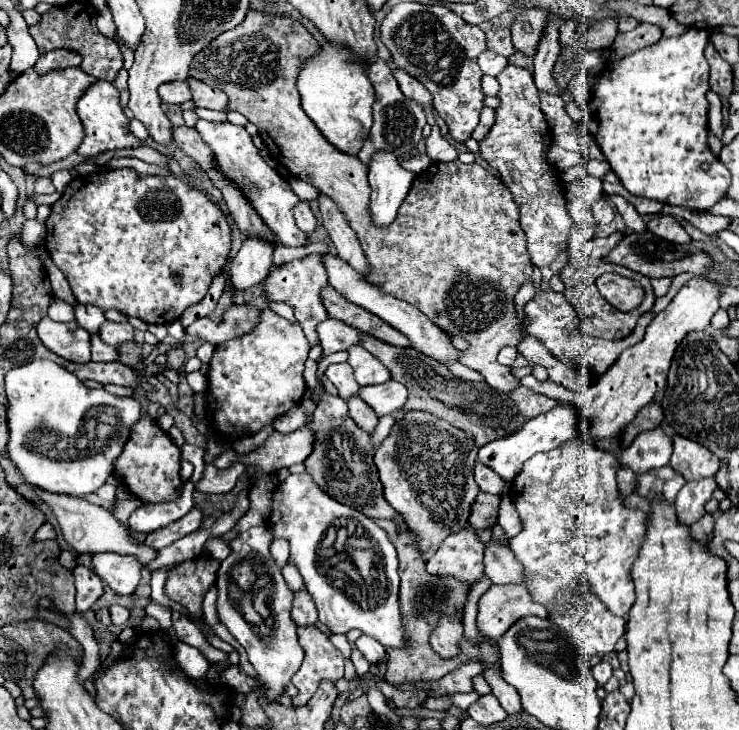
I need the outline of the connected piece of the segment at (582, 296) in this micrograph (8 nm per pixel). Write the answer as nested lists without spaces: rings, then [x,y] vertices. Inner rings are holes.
[[[616,231],[616,233],[612,233],[612,235],[604,237],[604,239],[592,239],[592,241],[588,241],[588,243],[592,243],[592,259],[590,259],[590,265],[578,265],[578,267],[566,265],[566,267],[562,269],[560,279],[562,279],[562,283],[566,285],[564,297],[566,297],[566,299],[572,303],[572,307],[576,309],[576,313],[578,313],[578,317],[580,317],[580,321],[582,321],[582,323],[580,323],[580,331],[584,331],[584,335],[602,337],[602,339],[622,339],[622,337],[626,337],[626,335],[632,333],[632,329],[634,329],[634,325],[636,325],[636,319],[638,319],[642,313],[650,311],[652,305],[654,305],[654,301],[656,301],[654,289],[652,289],[648,277],[644,277],[644,275],[640,275],[640,273],[634,273],[634,271],[630,271],[630,269],[626,269],[626,267],[622,267],[622,265],[610,263],[610,261],[604,257],[604,255],[608,255],[608,253],[612,251],[612,247],[616,247],[622,239],[624,239],[624,233],[620,233],[620,231]],[[608,271],[620,273],[620,275],[630,277],[630,279],[638,279],[638,281],[642,283],[642,287],[644,287],[644,291],[646,291],[646,297],[644,297],[642,307],[638,307],[638,311],[622,313],[622,311],[618,311],[616,307],[612,307],[610,303],[604,301],[604,297],[598,293],[594,281],[598,279],[598,275],[608,273]]]

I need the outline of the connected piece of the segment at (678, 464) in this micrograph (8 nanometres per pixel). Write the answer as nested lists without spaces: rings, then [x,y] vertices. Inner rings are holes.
[[[674,435],[674,453],[670,457],[670,467],[678,471],[686,481],[696,481],[714,477],[720,467],[720,459],[700,443],[682,435]]]

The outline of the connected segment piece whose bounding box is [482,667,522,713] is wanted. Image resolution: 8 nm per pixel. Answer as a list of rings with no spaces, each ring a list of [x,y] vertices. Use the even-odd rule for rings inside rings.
[[[486,667],[486,669],[482,671],[482,675],[484,675],[484,679],[488,681],[488,685],[492,687],[492,693],[496,695],[496,699],[498,699],[498,701],[502,703],[502,707],[506,709],[506,713],[520,713],[520,711],[522,711],[518,691],[500,677],[500,671],[498,671],[498,669]]]

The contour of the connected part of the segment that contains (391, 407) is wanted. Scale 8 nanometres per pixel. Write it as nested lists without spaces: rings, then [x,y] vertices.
[[[390,379],[380,385],[360,387],[360,397],[374,409],[378,417],[382,417],[404,409],[408,401],[408,389],[402,383]]]

